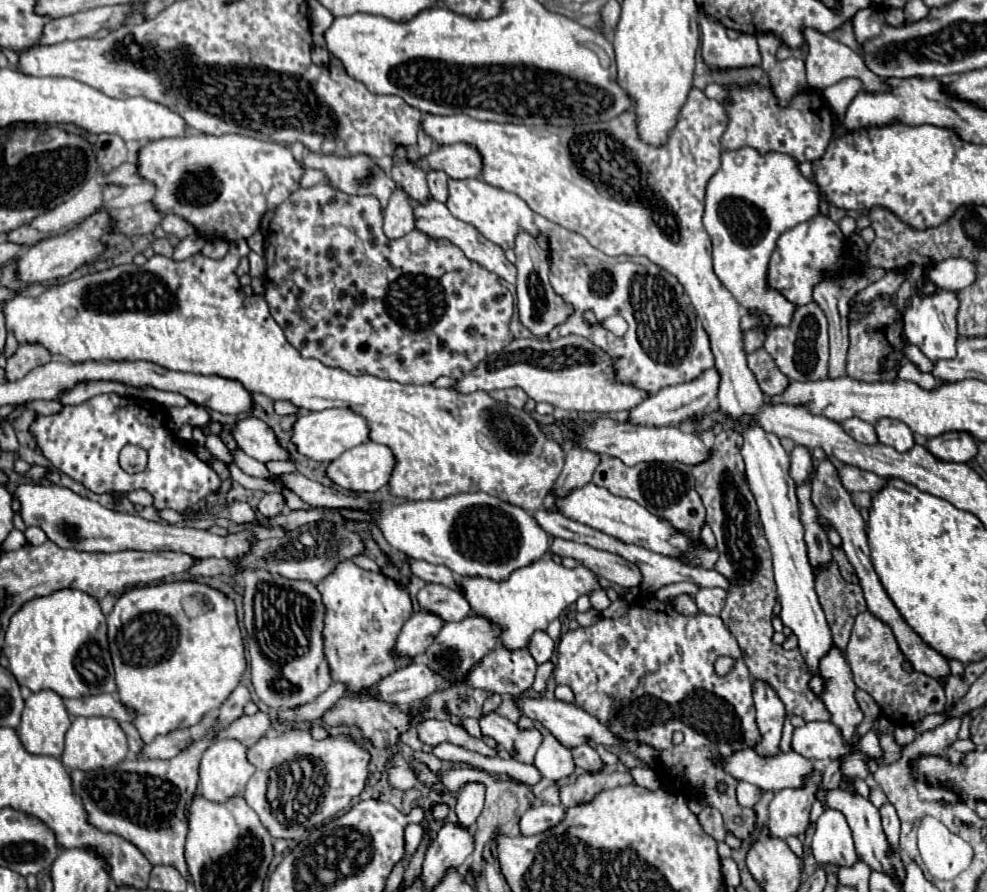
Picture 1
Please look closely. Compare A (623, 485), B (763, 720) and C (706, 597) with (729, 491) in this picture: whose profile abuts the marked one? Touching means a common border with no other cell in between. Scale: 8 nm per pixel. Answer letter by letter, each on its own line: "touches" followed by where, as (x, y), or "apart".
A: touches (698, 494)
B: touches (774, 690)
C: touches (724, 603)

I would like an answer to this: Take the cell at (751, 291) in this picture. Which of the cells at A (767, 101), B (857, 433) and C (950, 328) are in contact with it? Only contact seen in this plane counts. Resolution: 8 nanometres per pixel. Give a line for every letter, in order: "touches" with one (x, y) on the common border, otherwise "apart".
A: touches (765, 152)
B: apart
C: apart

